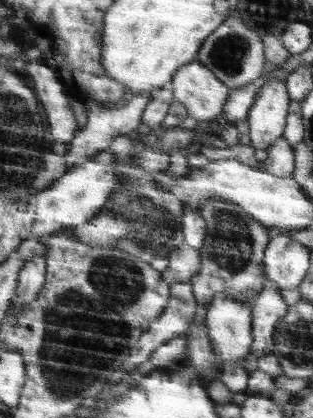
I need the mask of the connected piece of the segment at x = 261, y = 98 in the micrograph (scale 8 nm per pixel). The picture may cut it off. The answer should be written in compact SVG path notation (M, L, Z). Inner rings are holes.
M275 80L263 84L259 95L255 96L253 106L248 110L250 146L267 152L271 144L281 138L290 103L291 97L285 82Z

